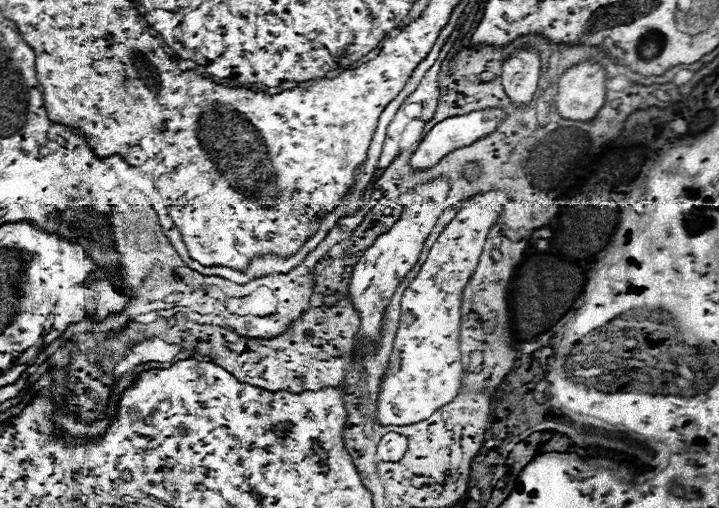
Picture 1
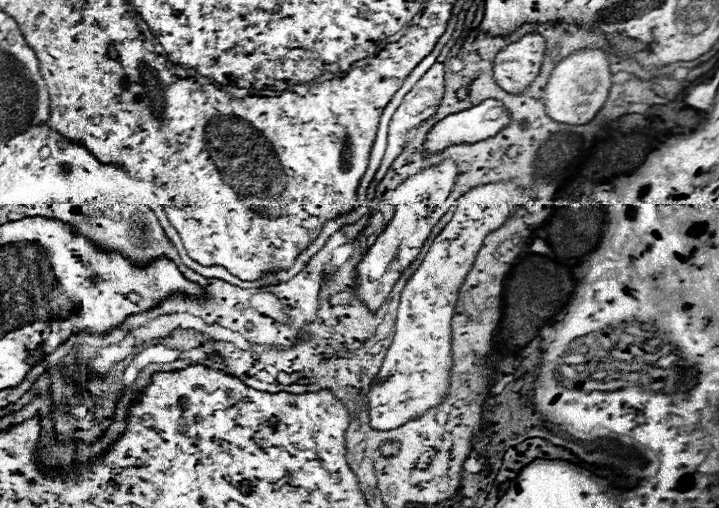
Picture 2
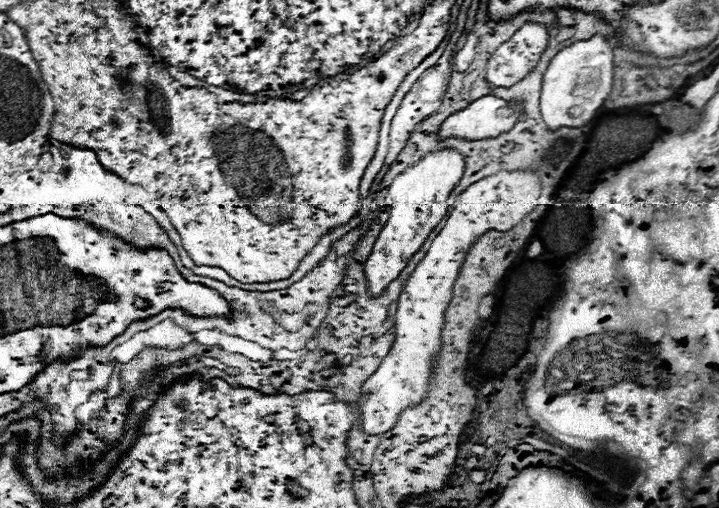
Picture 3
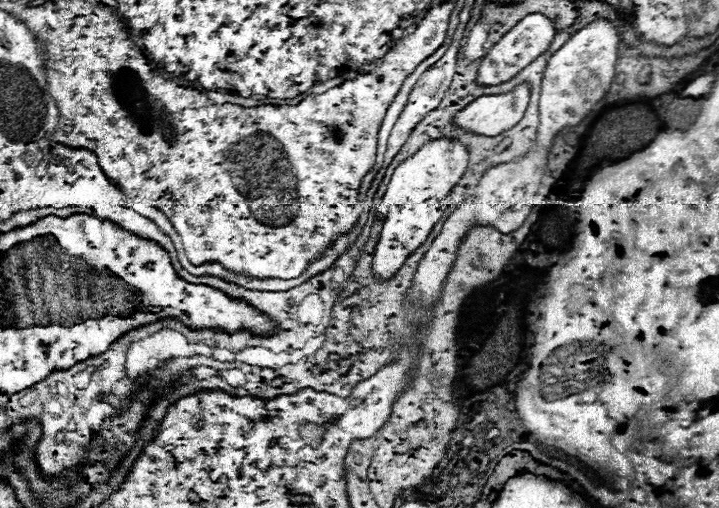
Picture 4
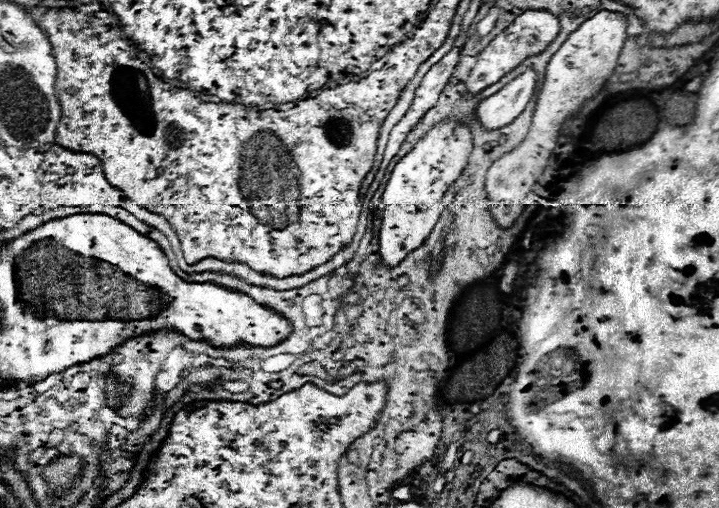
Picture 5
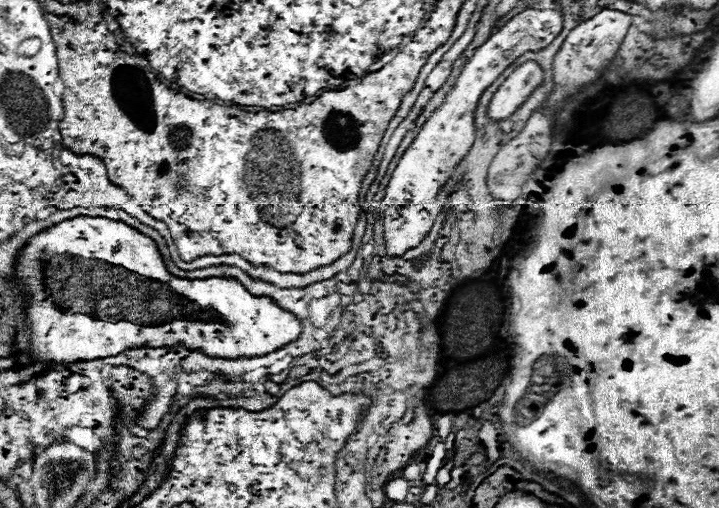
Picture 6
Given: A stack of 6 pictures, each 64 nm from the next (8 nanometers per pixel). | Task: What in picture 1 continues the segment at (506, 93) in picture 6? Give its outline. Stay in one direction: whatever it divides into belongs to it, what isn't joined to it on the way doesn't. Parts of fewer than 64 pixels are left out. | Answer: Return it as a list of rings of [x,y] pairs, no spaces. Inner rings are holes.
[[[488,108],[488,110],[480,110],[480,112],[470,112],[466,116],[452,116],[452,118],[446,118],[442,122],[438,122],[420,142],[418,150],[412,154],[410,158],[410,166],[412,170],[428,170],[432,168],[434,164],[438,164],[446,154],[450,154],[452,150],[460,148],[460,146],[468,146],[472,142],[476,142],[478,138],[484,138],[486,134],[490,134],[502,120],[504,112],[502,110],[496,110],[496,108]]]

